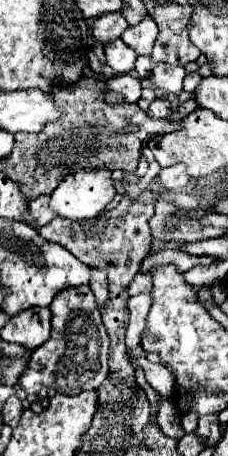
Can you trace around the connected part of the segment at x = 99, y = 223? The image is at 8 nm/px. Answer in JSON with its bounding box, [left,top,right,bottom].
[35,196,155,394]

